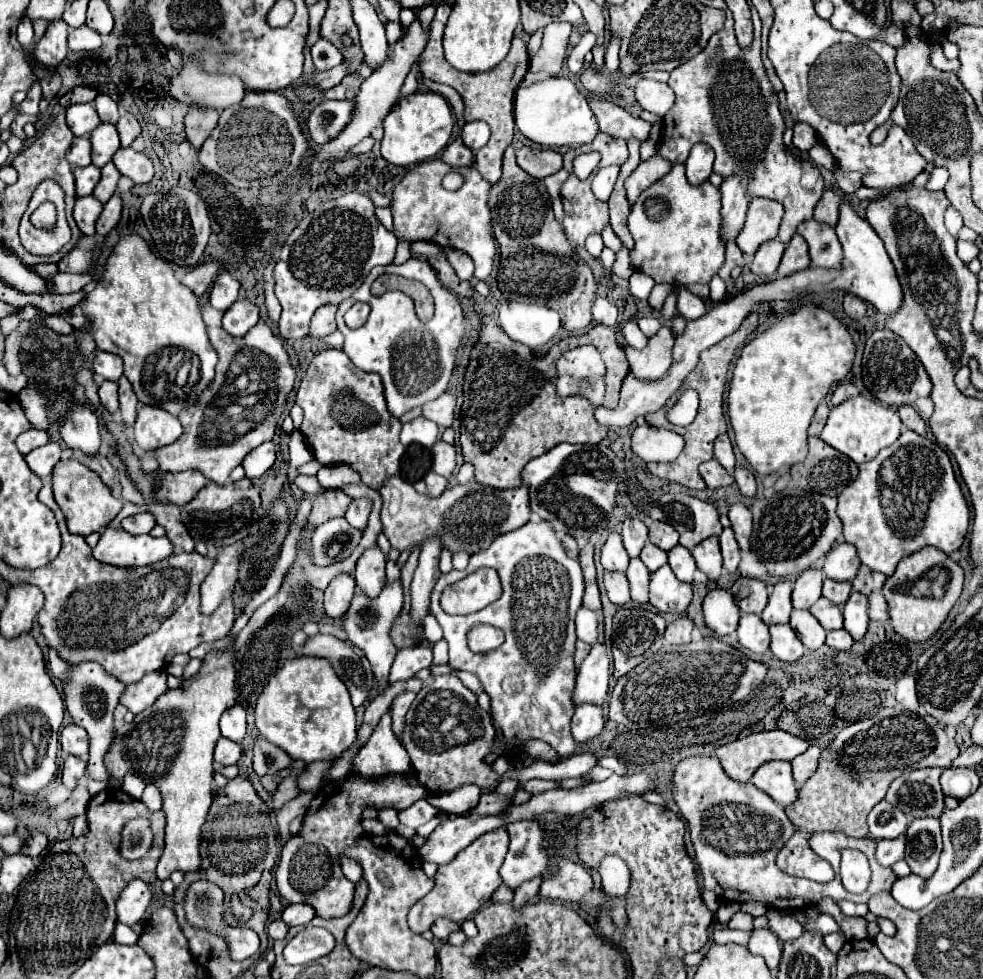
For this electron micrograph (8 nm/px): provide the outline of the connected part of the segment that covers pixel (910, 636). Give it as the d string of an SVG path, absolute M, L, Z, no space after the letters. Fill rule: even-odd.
M929 546L925 550L919 550L917 554L911 554L909 558L903 558L897 564L897 570L893 572L893 576L889 576L883 586L883 596L889 604L889 616L891 616L891 624L893 624L895 632L913 642L923 642L923 640L931 638L939 630L939 626L945 622L949 610L955 606L955 602L961 594L961 588L963 588L963 568L957 562L953 562L945 552ZM927 570L933 570L933 576L941 576L941 582L947 582L941 598L915 596L913 586L915 586L915 582L919 582L923 578L923 574Z

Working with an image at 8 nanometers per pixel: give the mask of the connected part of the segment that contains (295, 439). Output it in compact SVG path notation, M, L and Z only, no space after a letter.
M293 430L291 434L291 442L289 442L289 450L291 450L291 462L289 462L289 484L293 490L293 498L299 500L303 496L303 492L299 488L293 486L293 478L297 476L297 468L309 460L313 460L313 452L311 446L307 444L307 440L303 438L303 434L299 430Z

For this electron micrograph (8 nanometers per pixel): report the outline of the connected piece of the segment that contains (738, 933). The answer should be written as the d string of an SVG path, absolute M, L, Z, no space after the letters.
M729 928L722 930L714 930L713 931L713 940L717 944L727 944L727 943L736 943L746 946L749 938L751 936L751 932L741 931L741 930L732 930Z

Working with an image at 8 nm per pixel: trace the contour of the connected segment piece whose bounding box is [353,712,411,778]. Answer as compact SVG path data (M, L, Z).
M387 712L373 730L369 742L355 756L353 774L371 778L371 776L385 776L391 772L405 774L409 770L411 770L409 754L395 738L391 730L391 714Z

